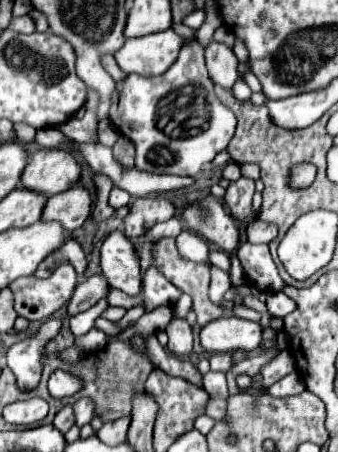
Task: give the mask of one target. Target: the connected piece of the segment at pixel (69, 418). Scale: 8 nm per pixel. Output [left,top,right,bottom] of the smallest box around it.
[54,406,74,434]

